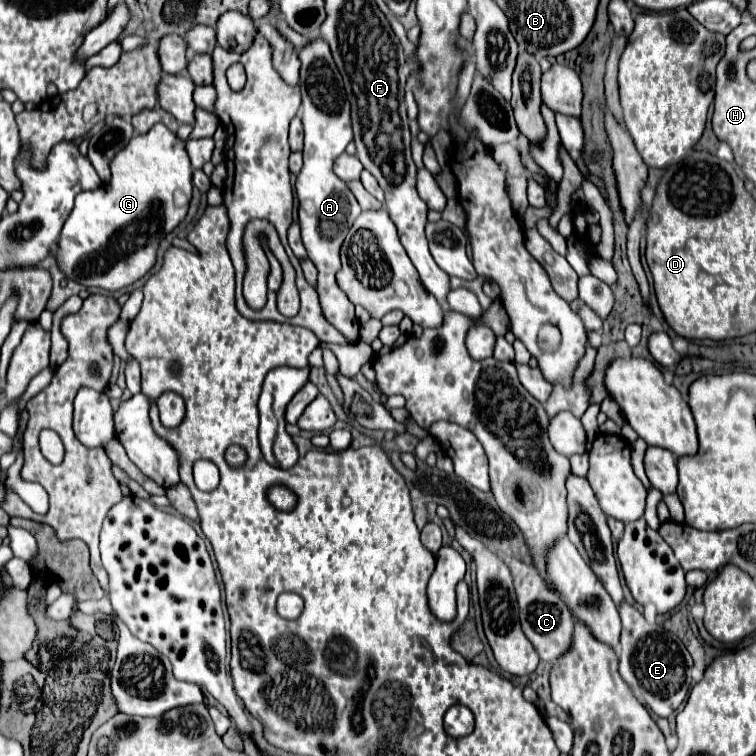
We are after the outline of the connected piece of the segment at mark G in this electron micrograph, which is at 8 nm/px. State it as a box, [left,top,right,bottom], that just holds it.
[56,123,194,291]

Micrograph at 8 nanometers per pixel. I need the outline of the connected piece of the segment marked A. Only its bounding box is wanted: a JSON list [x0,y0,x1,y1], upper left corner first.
[296,39,360,339]

